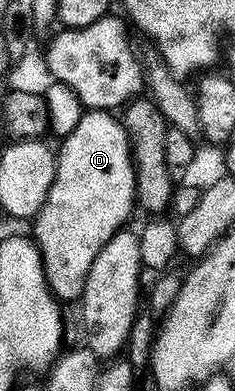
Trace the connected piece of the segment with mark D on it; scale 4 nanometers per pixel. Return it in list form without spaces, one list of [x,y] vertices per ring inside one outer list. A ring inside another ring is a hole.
[[[86,110],[72,132],[61,139],[62,147],[57,147],[55,179],[47,200],[32,219],[33,241],[37,242],[42,254],[42,267],[46,273],[46,283],[54,297],[63,303],[81,299],[82,289],[89,268],[106,242],[127,225],[130,213],[136,210],[138,175],[134,173],[134,159],[130,149],[130,137],[121,121],[109,110]]]

